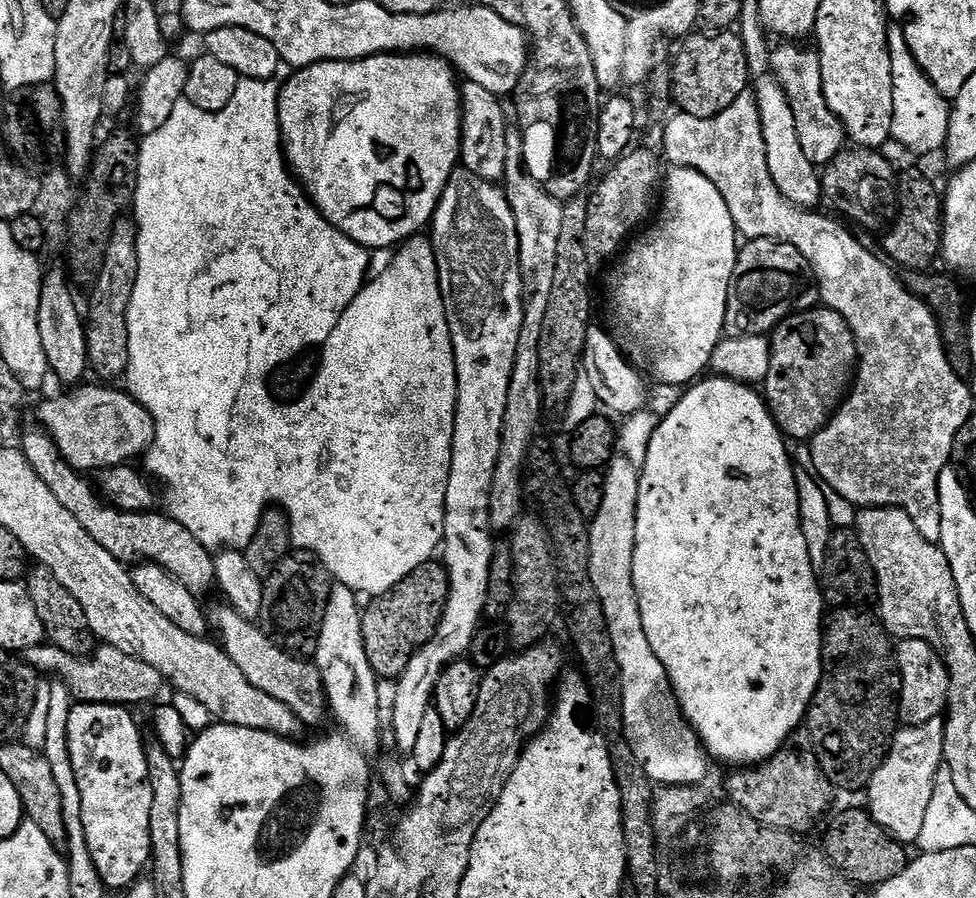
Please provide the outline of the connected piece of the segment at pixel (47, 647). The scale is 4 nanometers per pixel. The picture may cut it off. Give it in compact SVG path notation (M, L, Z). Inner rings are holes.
M43 643L36 648L28 648L22 653L24 663L36 669L37 673L53 672L55 679L61 680L68 687L73 701L81 704L118 704L133 706L152 700L163 688L166 688L164 676L154 666L134 658L130 654L122 654L114 646L104 644L97 647L90 656L82 657L66 654L66 650L55 648L53 644Z

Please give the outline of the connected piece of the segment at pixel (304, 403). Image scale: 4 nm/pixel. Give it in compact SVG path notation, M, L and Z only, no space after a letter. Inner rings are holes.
M282 62L273 79L242 78L238 82L238 90L234 90L234 98L230 98L230 106L221 112L198 110L198 106L182 99L178 106L174 106L174 114L170 114L162 130L143 137L138 166L140 177L134 201L138 278L134 282L134 294L128 307L130 362L126 388L148 411L150 418L154 418L156 427L154 442L142 460L142 464L145 464L143 467L149 477L168 487L166 514L182 522L182 526L186 526L186 530L190 530L190 534L202 542L202 546L209 550L247 549L265 511L279 506L288 516L288 525L292 527L291 543L300 547L297 549L315 556L328 569L335 583L345 584L357 594L365 592L368 598L375 598L398 586L398 582L414 574L418 566L429 563L435 557L432 556L435 552L437 555L444 539L444 507L458 398L454 346L431 239L417 234L404 241L395 249L396 257L389 262L388 269L381 276L374 277L364 288L364 279L368 276L369 249L326 222L304 191L304 185L289 168L284 142L280 138L278 102L281 82L289 80L293 71L289 64ZM315 344L324 344L324 361L319 361L315 384L302 399L275 404L268 393L268 375L279 364L287 365L295 361L303 348L312 348Z

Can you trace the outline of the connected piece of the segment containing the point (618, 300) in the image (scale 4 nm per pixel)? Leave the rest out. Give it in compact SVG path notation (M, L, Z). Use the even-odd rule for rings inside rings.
M673 167L663 181L662 200L663 196L665 204L661 208L659 205L656 225L649 232L641 231L627 245L628 253L626 248L619 257L620 264L611 265L608 308L612 311L612 324L616 327L614 339L620 351L641 373L652 375L664 384L688 386L705 375L714 350L724 336L728 291L738 255L738 233L726 198L722 198L718 186L698 170Z

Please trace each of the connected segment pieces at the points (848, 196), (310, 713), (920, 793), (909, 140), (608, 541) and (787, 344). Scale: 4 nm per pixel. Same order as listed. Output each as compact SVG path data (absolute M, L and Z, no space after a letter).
M848 146L822 168L824 200L832 203L841 217L849 216L854 223L877 234L891 225L898 211L898 172L884 154L874 148Z
M220 602L216 609L208 612L208 623L213 633L220 632L220 647L234 662L234 666L242 670L250 686L258 686L258 690L270 694L270 698L278 698L278 702L290 706L301 725L320 724L324 716L326 720L328 697L324 695L324 680L311 659L301 658L281 648L263 627L242 618L242 614L229 608L227 603Z
M931 720L922 726L901 727L892 739L892 749L868 783L867 811L890 835L905 846L917 843L926 822L926 810L934 794L936 775L944 762L944 721Z
M898 26L888 29L888 49L892 63L894 78L894 122L892 123L892 140L902 147L917 152L920 156L928 156L931 152L939 153L946 142L946 134L950 126L952 109L950 101L930 82L930 78L918 66L914 54L910 54L910 46L906 46L906 38Z
M615 455L608 463L604 472L606 482L606 494L602 498L602 510L590 522L590 578L594 578L594 590L598 590L598 598L602 602L602 610L606 610L606 626L610 630L610 642L614 642L614 654L618 658L618 666L622 666L622 718L624 719L624 737L630 742L630 750L634 750L634 758L638 758L638 766L646 770L646 774L656 786L700 786L708 776L708 764L710 757L704 751L704 743L700 741L700 735L690 726L690 722L684 716L682 706L674 692L674 686L666 672L666 666L658 660L658 654L654 654L654 646L650 646L650 638L646 638L646 630L642 630L642 610L638 610L638 594L634 590L634 534L636 533L636 519L638 518L638 490L640 489L640 469L634 466L625 456Z
M817 306L808 312L793 312L787 316L776 331L771 333L770 339L770 374L764 379L762 395L767 400L768 409L772 411L780 431L789 441L811 441L836 415L836 409L844 403L855 381L858 357L854 334L840 312Z

